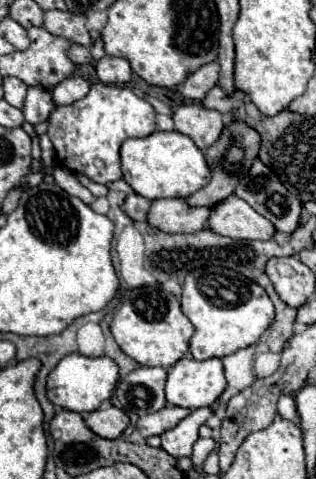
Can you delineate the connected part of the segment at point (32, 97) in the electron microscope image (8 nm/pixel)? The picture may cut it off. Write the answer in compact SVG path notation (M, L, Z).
M28 87L28 95L26 95L26 103L24 103L24 117L30 125L38 125L42 121L48 119L48 115L52 113L54 103L52 103L52 95L42 89L42 87Z

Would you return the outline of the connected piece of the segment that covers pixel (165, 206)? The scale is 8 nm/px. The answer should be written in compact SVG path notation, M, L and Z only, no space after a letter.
M156 199L148 223L164 233L196 233L208 225L210 207L192 207L186 199Z

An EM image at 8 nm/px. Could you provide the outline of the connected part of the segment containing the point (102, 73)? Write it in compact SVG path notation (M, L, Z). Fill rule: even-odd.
M106 55L98 61L96 73L102 83L112 83L112 85L124 85L132 77L130 63L122 57L110 57L110 55Z

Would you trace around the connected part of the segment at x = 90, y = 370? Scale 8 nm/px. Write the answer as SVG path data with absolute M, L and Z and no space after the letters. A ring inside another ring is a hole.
M72 353L56 365L56 369L48 375L48 399L68 411L86 413L96 411L104 401L112 397L112 391L118 383L118 365L110 357L84 357L80 353Z

